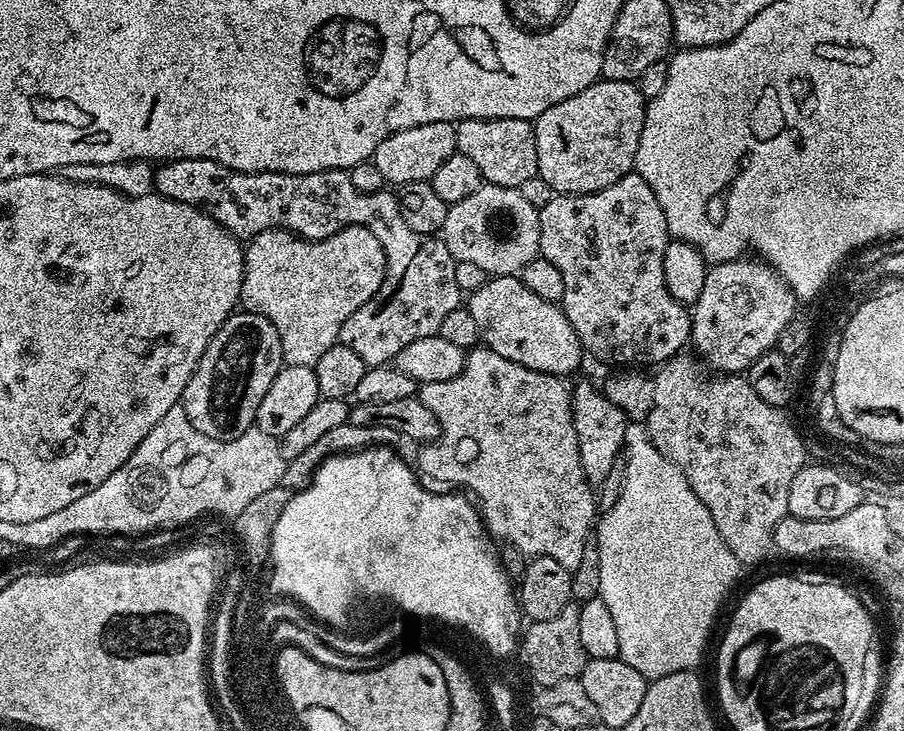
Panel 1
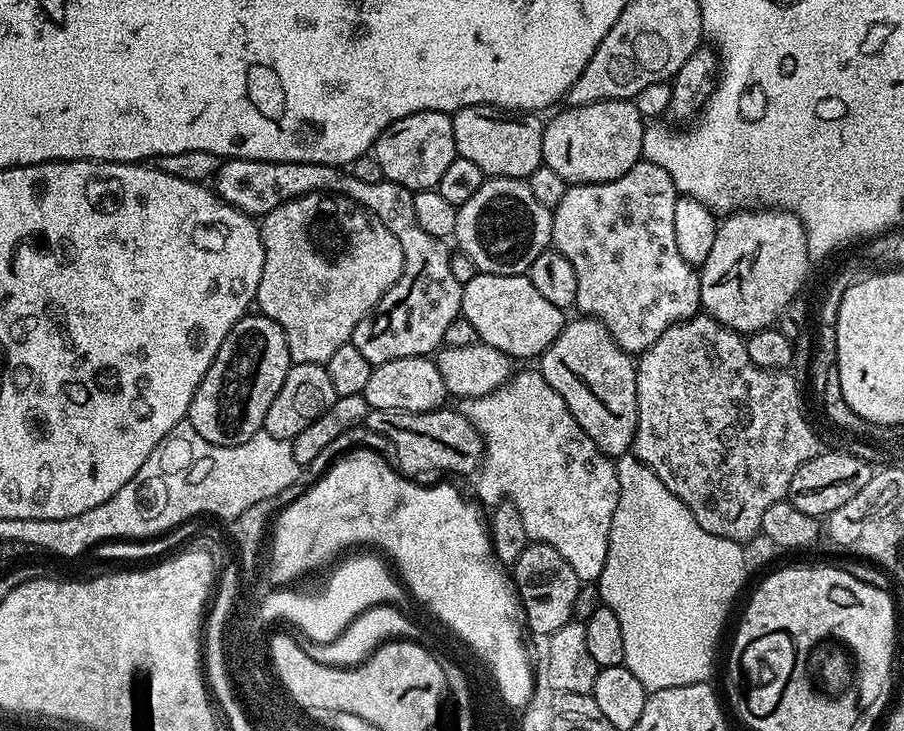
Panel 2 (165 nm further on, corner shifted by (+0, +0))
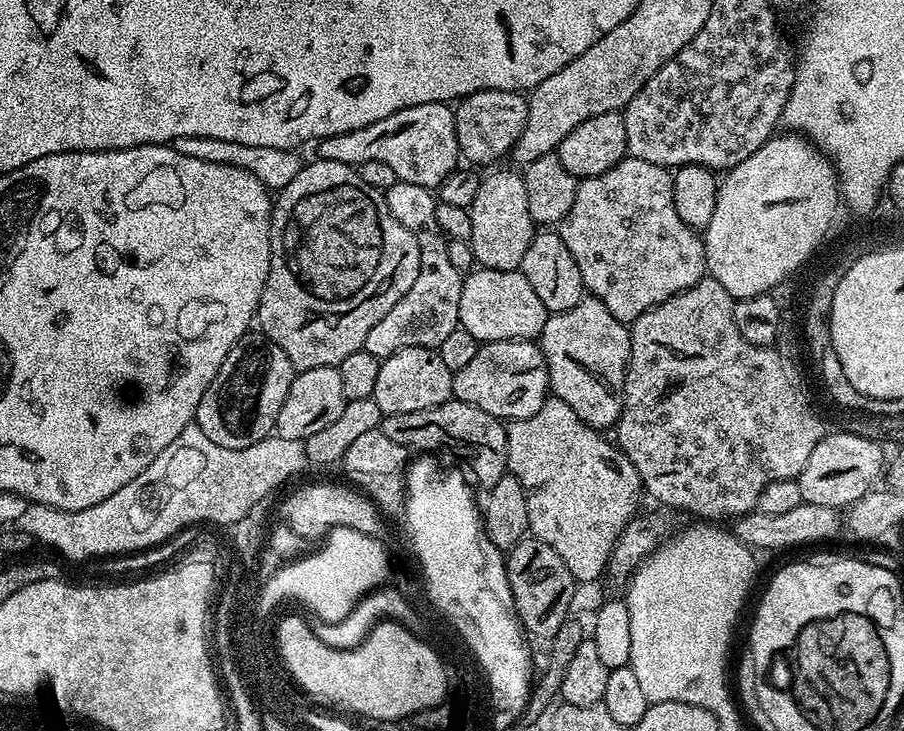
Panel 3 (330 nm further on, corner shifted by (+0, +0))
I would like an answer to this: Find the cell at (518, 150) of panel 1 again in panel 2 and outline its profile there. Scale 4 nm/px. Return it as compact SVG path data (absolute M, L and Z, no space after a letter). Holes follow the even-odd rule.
M475 104L451 113L454 126L456 155L474 162L485 177L527 180L534 170L542 167L542 138L544 124L539 115L531 112L513 112L511 108L495 108L489 104Z

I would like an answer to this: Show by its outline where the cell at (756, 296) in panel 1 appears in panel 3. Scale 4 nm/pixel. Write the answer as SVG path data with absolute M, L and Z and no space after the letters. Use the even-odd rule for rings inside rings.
M799 134L788 136L773 135L746 162L738 162L738 166L727 169L728 176L719 181L716 190L714 218L710 218L707 228L703 229L704 263L711 279L722 282L726 290L736 300L749 299L753 292L767 288L796 264L804 262L804 256L820 233L824 232L828 217L832 214L835 199L835 184L831 169L825 163L823 152L808 139Z

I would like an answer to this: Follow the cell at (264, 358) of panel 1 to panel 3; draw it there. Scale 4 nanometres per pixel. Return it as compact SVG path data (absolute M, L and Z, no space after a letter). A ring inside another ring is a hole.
M249 331L230 354L226 354L226 362L222 362L218 374L214 374L214 382L210 382L206 394L202 394L194 423L210 442L218 442L218 446L254 446L254 442L273 435L278 410L282 410L282 402L286 402L286 390L290 390L293 375L290 358L259 331Z

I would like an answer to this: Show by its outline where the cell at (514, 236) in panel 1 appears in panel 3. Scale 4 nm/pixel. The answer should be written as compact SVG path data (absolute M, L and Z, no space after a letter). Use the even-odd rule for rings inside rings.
M519 171L492 172L489 176L485 175L468 213L470 238L467 242L471 245L475 263L482 268L517 271L538 231L538 226L530 218L523 175Z

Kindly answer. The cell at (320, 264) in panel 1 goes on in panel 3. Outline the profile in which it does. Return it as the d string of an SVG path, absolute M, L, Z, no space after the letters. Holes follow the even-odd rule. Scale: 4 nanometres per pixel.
M319 158L313 161L313 164L305 163L294 182L279 189L275 197L270 222L270 270L255 319L259 331L290 358L296 372L335 368L342 358L361 351L366 334L394 310L420 273L416 233L406 230L390 214L383 192L366 186L351 164Z

